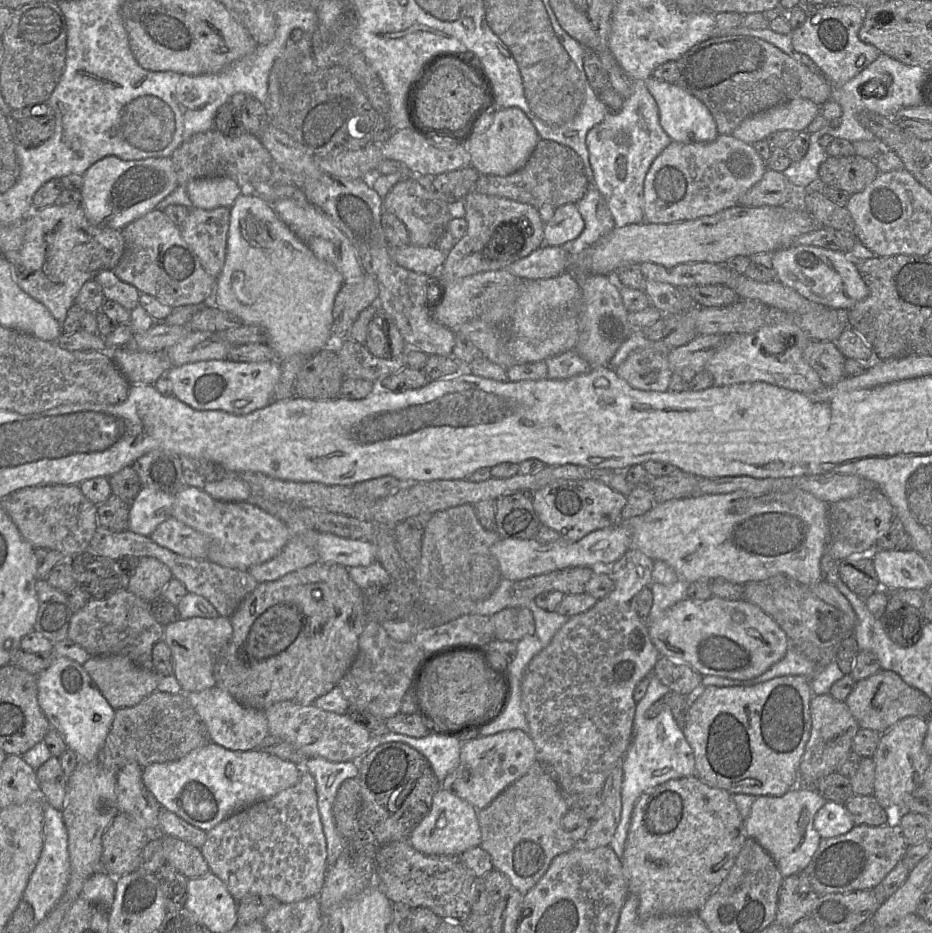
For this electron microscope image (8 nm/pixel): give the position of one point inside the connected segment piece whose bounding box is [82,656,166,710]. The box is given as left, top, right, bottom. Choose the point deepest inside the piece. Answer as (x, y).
(122, 683)

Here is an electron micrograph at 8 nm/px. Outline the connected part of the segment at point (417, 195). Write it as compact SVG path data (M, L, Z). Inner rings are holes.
M413 179L398 181L383 198L383 209L404 223L410 239L409 244L422 247L435 247L448 229L449 221L453 219L449 211L449 201L434 189L428 190Z

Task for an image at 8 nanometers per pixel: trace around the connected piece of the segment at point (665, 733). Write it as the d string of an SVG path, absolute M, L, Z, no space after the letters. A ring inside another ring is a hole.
M651 674L649 678L647 692L636 706L632 742L623 759L621 819L609 845L620 859L624 853L632 813L639 797L668 780L693 776L696 773L693 750L683 730L676 723L671 709L663 700L672 691L655 675Z

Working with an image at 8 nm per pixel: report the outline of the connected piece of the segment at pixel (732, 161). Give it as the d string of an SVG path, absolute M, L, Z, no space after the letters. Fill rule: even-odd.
M719 135L709 143L678 143L672 141L654 160L644 180L643 213L646 223L670 224L711 216L738 205L739 198L758 183L768 170L766 162L752 145Z

